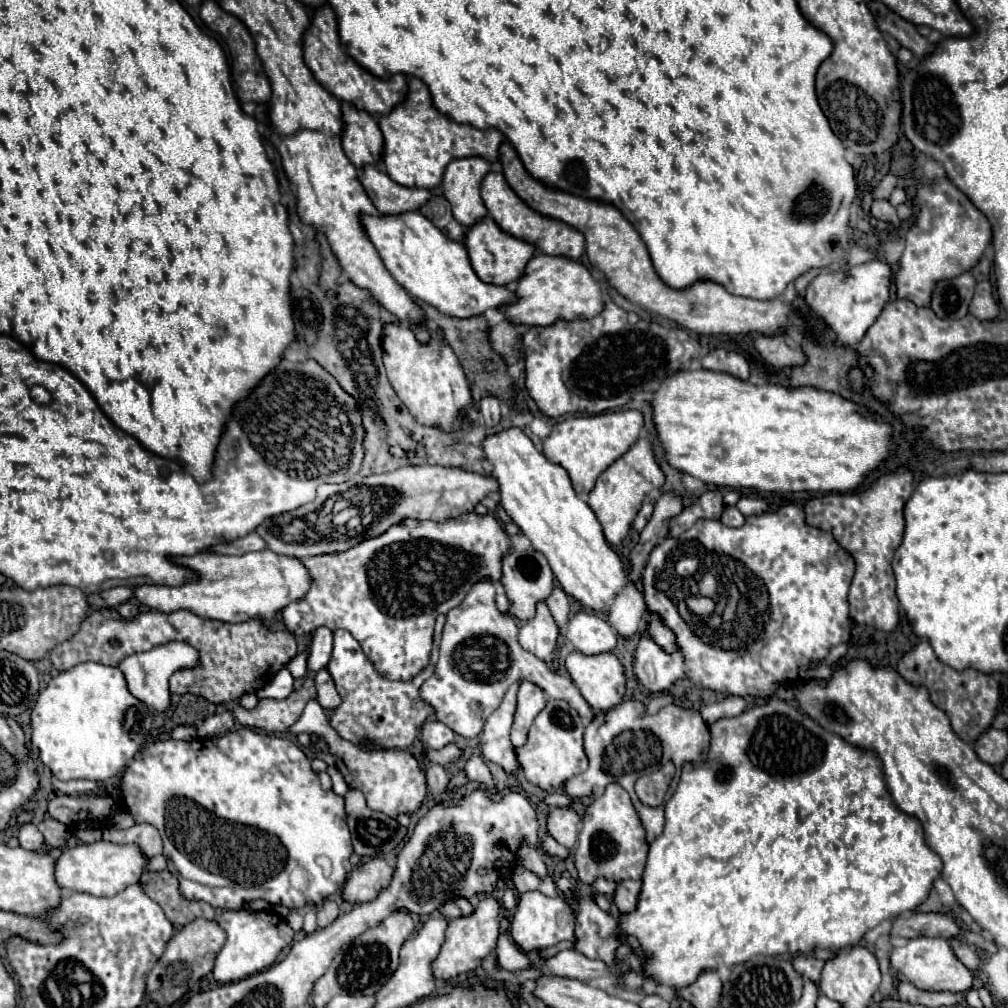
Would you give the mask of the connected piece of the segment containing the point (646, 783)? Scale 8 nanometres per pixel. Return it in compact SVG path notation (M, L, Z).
M664 763L658 771L644 775L636 781L636 795L648 807L660 807L664 803L664 795L674 777L674 763Z

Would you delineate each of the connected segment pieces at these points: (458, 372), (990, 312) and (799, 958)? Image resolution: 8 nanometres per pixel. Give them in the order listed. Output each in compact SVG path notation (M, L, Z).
M386 323L384 337L384 365L392 389L412 411L412 415L422 425L440 425L444 431L460 429L458 411L462 407L472 407L472 393L466 383L464 369L454 353L454 349L444 341L444 335L438 329L430 331L430 341L420 343L416 333L408 325Z
M980 281L976 285L976 293L972 299L972 307L970 313L976 315L978 319L994 319L998 315L998 303L992 295L992 285L990 281Z
M796 955L792 961L792 967L802 975L802 977L808 977L812 979L814 983L820 981L820 971L824 967L824 961L812 957L812 955Z

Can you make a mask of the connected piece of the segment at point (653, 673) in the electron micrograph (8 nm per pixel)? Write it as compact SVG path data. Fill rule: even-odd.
M784 505L776 511L766 511L762 515L750 515L746 517L746 523L742 527L726 527L720 521L708 521L708 519L700 519L694 523L694 527L686 529L682 535L678 537L666 537L664 541L660 541L652 553L650 559L644 567L642 573L642 585L644 585L644 603L648 607L648 611L652 615L658 615L662 619L662 623L674 631L676 635L676 651L668 653L664 651L658 643L654 643L654 639L650 637L648 631L644 631L640 635L640 641L636 645L634 651L634 675L638 677L638 681L652 693L656 691L666 691L670 685L674 685L678 679L688 679L692 681L696 687L700 689L712 689L718 693L726 693L726 695L752 695L752 697L766 697L772 693L772 689L776 687L776 683L788 683L798 679L798 669L800 667L808 667L810 659L824 659L828 655L828 651L840 643L846 643L850 639L850 615L848 615L848 589L850 589L850 581L854 577L854 559L850 557L848 551L844 551L830 533L812 527L806 523L806 515L800 507L796 505ZM706 585L706 597L702 595L700 587ZM722 585L722 623L710 623L710 617L716 613L718 607L718 593Z

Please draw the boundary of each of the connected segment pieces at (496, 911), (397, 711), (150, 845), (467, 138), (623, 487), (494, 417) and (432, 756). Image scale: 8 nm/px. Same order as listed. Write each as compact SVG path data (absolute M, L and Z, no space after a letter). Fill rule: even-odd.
M486 897L478 903L472 915L458 917L448 921L446 927L446 941L438 953L438 957L432 961L432 973L440 981L448 981L458 977L460 973L474 971L482 965L486 955L496 947L498 941L498 927L500 927L500 905L494 897Z
M438 615L436 629L434 629L434 649L432 649L430 665L420 675L416 675L416 679L412 679L410 683L380 683L380 675L376 675L372 663L362 653L358 641L344 629L334 631L334 651L332 651L332 659L326 669L330 671L330 675L338 687L342 703L332 711L328 721L330 721L330 727L342 739L352 741L356 745L368 741L368 743L382 747L382 749L412 747L422 723L434 715L434 707L420 697L420 687L436 671L438 647L440 647L444 623L446 623L446 615Z
M142 823L142 825L134 825L130 829L124 831L116 831L116 829L104 829L104 839L112 841L112 843L120 843L120 845L138 845L142 849L142 853L146 857L154 857L162 853L162 839L160 833L156 831L156 827Z
M412 77L408 81L408 95L398 103L388 115L378 117L380 131L384 135L382 163L392 181L404 187L424 187L432 189L442 181L444 169L452 159L482 155L488 161L498 159L498 147L504 135L498 129L476 129L472 125L462 125L450 121L446 115L432 107L428 87L420 79Z
M640 437L630 447L628 453L624 453L620 459L616 459L596 479L596 485L588 497L588 505L594 511L594 515L598 517L608 545L622 543L622 539L628 535L630 525L632 525L632 521L634 521L634 517L636 517L636 513L638 513L638 509L646 497L646 491L660 489L662 485L664 485L664 473L660 471L658 463L654 461L654 453L652 453L648 437Z
M494 395L482 397L480 407L482 407L484 423L486 423L488 427L492 427L492 425L496 425L496 423L500 421L500 401L498 401Z
M446 745L446 747L442 747L442 749L426 747L426 749L424 749L424 755L428 757L428 761L446 765L446 763L450 763L450 761L456 761L456 759L462 755L462 751L460 751L456 745Z

